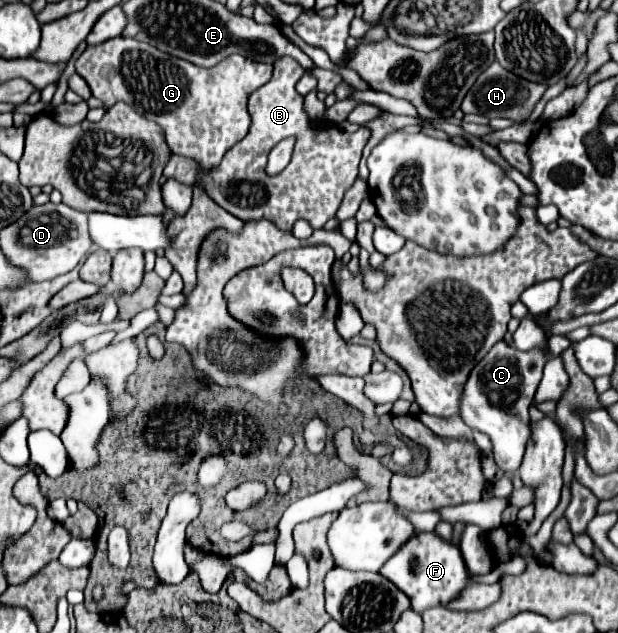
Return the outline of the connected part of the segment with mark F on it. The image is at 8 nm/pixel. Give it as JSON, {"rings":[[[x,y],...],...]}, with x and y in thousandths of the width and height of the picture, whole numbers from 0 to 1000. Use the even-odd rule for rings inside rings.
{"rings":[[[684,839],[662,848],[662,855],[655,855],[646,870],[613,899],[613,905],[662,943],[665,959],[675,968],[714,953],[727,953],[759,921],[759,905],[743,867],[704,842]]]}

